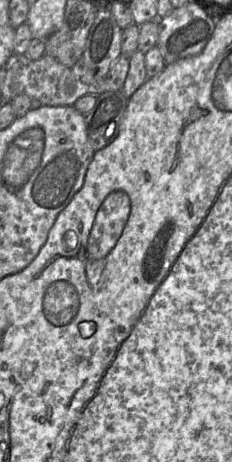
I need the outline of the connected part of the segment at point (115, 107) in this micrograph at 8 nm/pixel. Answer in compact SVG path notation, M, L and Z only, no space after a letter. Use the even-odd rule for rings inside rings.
M122 90L105 91L97 95L94 107L85 114L87 134L95 151L117 137L128 99Z

